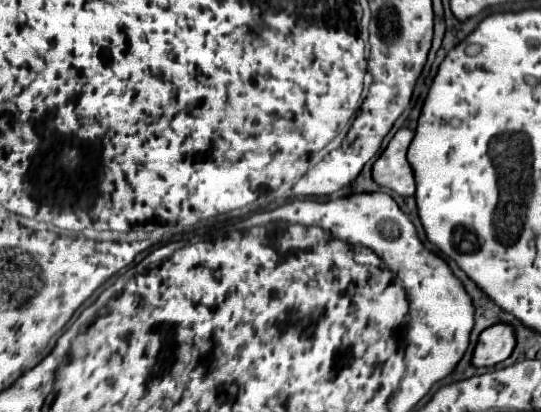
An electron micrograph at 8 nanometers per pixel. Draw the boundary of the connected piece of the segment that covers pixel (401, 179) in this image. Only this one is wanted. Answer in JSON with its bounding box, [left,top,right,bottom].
[371,128,415,196]

